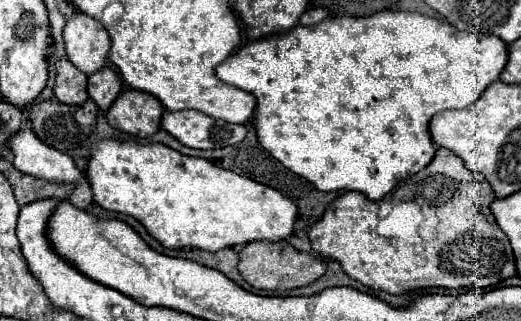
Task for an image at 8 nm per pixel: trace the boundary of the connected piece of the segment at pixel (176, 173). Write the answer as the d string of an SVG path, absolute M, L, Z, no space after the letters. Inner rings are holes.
M101 140L93 144L87 164L87 180L91 184L95 204L109 212L121 212L137 218L145 230L165 248L199 248L215 252L253 240L279 242L293 234L293 224L297 218L297 206L279 190L225 170L211 160L183 156L161 142L135 144Z

